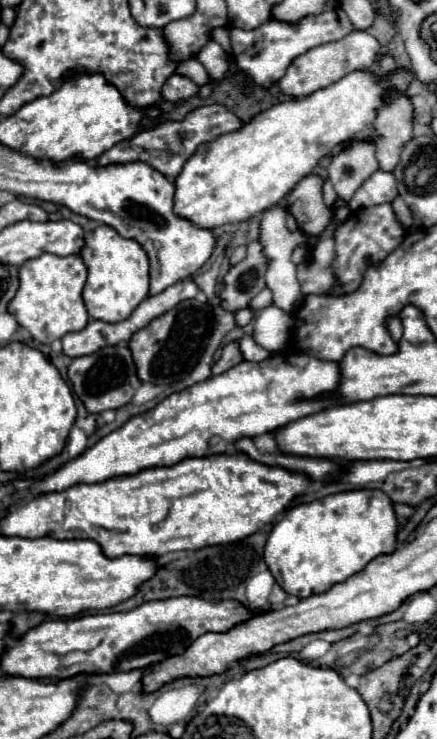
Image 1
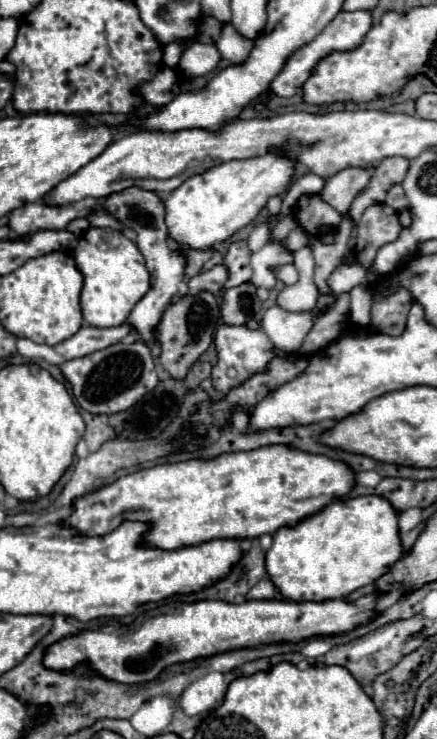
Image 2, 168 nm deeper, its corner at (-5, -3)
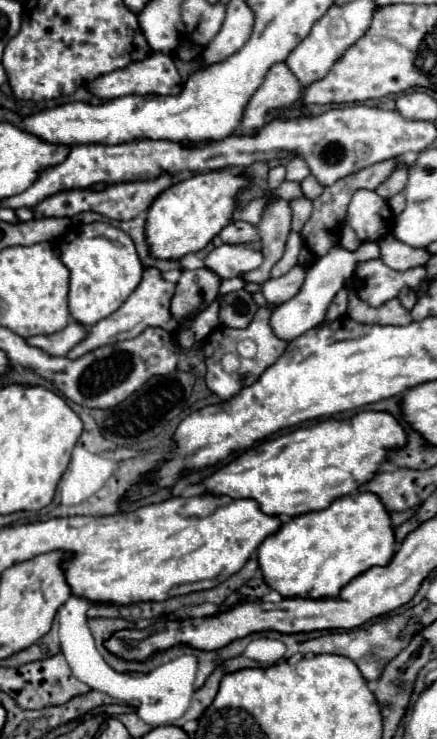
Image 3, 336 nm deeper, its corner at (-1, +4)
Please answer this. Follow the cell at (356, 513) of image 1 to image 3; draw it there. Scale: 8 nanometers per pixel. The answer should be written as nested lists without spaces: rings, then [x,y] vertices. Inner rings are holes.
[[[372,492],[348,494],[328,508],[296,516],[258,548],[258,564],[268,586],[284,598],[338,598],[340,590],[372,566],[386,566],[394,556],[394,530],[380,498]]]

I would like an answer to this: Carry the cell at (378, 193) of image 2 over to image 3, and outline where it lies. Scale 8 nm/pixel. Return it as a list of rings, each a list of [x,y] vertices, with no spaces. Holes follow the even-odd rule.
[[[398,164],[398,168],[394,170],[394,174],[392,174],[384,184],[380,184],[376,192],[378,192],[384,200],[390,200],[392,196],[396,196],[396,194],[400,194],[400,192],[404,190],[406,180],[408,180],[406,164]]]

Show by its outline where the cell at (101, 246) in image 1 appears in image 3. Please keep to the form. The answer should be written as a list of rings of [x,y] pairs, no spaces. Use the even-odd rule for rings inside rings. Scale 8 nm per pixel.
[[[108,222],[72,226],[62,238],[60,260],[70,272],[70,316],[76,322],[84,322],[84,326],[92,326],[116,312],[140,284],[144,272],[132,238]]]

